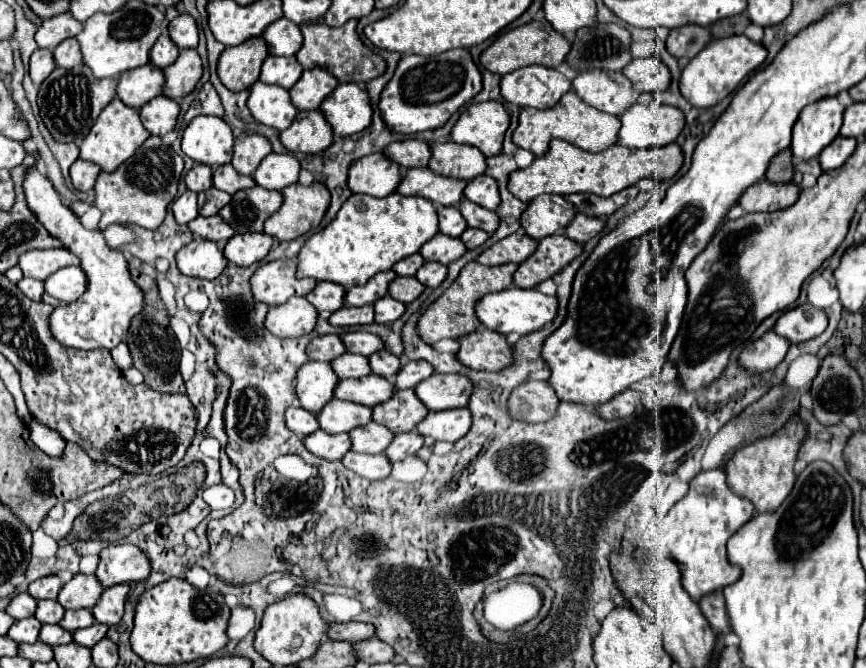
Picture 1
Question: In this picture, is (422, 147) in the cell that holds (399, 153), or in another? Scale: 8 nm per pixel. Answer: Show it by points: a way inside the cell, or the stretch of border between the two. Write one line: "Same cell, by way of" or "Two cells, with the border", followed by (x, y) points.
Same cell, by way of (403, 147)

